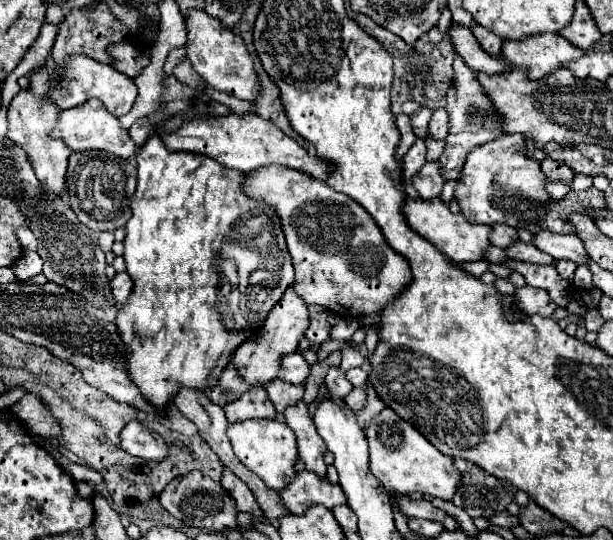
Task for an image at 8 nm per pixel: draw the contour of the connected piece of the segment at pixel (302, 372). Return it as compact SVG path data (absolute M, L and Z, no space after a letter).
M300 353L282 357L282 371L278 373L280 379L300 385L300 383L306 383L308 375L310 375L310 365L306 363L306 359Z

